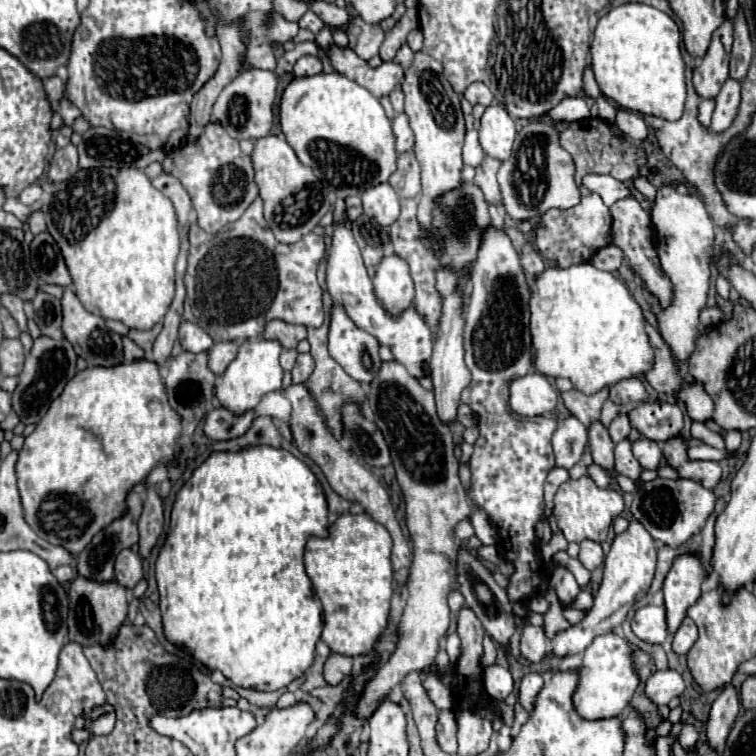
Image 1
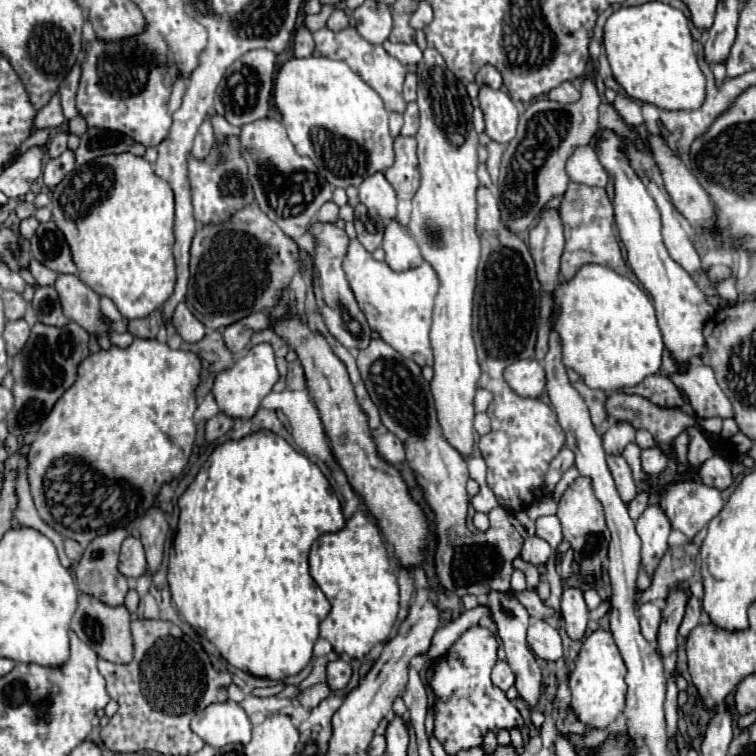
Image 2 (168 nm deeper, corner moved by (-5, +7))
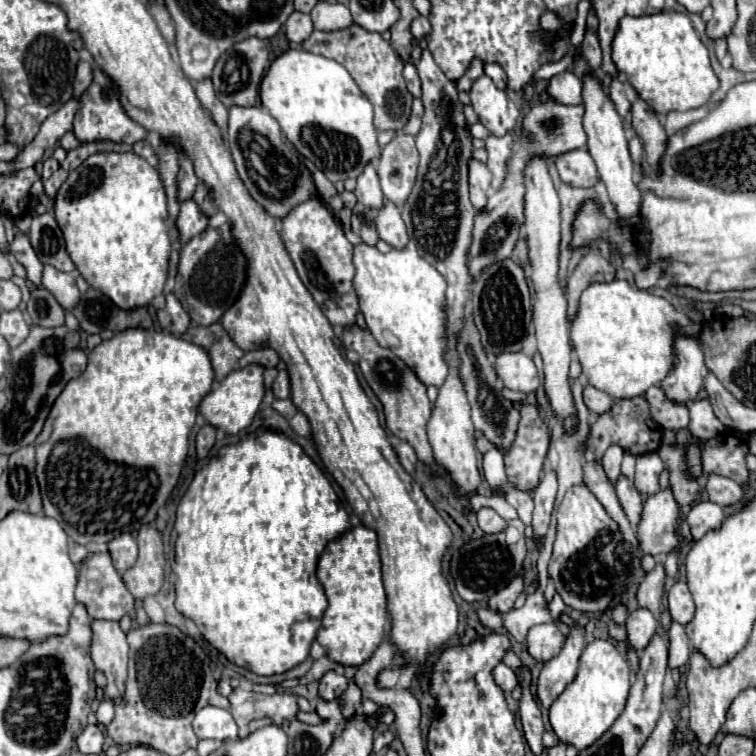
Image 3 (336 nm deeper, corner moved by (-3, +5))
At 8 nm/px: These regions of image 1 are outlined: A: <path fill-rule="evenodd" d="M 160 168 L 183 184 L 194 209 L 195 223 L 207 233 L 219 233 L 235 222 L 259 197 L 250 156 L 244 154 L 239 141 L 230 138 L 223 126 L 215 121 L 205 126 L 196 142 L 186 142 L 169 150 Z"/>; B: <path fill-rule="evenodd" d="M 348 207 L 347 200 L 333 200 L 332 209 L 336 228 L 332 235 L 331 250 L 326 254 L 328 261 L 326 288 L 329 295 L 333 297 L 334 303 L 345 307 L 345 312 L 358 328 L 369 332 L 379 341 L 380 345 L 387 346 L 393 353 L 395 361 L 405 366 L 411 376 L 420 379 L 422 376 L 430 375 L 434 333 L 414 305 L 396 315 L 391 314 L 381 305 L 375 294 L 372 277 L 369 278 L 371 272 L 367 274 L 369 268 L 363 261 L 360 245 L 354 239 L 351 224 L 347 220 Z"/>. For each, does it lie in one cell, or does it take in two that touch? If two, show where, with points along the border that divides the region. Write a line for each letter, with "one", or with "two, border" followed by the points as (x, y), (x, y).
A: one
B: one

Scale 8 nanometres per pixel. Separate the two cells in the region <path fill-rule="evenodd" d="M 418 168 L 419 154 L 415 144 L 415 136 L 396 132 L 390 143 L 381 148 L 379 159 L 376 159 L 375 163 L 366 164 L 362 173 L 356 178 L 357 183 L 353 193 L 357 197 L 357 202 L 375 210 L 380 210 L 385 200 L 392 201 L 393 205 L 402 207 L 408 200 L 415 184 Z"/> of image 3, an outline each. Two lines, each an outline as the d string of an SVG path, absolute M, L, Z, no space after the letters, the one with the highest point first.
M396 132L375 161L385 200L402 207L417 178L419 154L415 136Z
M369 162L366 164L362 173L356 178L356 182L353 193L357 197L357 202L368 208L380 210L380 207L385 203L385 197L377 175L376 163Z

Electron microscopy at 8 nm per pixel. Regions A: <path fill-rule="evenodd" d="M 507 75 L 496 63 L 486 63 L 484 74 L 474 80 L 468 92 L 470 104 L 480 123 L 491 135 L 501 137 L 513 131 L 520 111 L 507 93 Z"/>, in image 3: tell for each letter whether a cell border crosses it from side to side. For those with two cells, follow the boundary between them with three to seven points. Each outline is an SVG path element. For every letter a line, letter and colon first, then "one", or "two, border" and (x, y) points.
A: two, border (484, 74), (491, 78), (496, 87), (505, 92)

